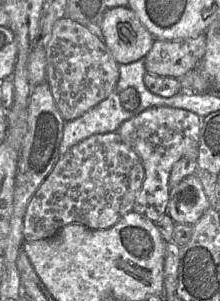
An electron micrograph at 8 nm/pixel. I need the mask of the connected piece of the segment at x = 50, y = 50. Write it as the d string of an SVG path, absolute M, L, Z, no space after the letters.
M67 17L57 20L52 30L40 38L46 55L46 74L54 101L65 121L76 119L107 98L115 89L119 79L119 64L104 42L92 34L84 25Z

